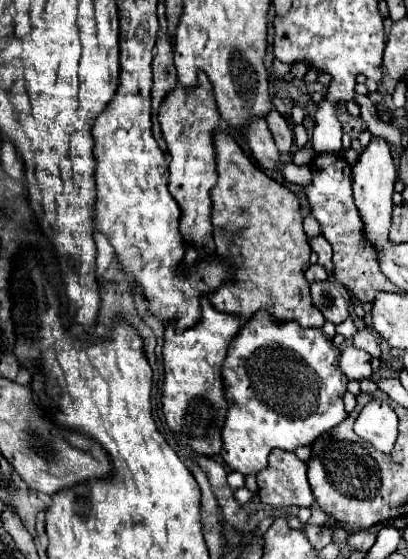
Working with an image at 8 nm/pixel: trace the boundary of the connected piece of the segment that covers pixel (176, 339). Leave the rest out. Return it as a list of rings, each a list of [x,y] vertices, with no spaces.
[[[207,297],[201,301],[201,321],[185,331],[175,331],[173,325],[165,327],[163,335],[163,415],[169,429],[187,443],[195,453],[213,457],[221,451],[221,427],[227,413],[223,397],[221,363],[227,355],[231,339],[241,329],[241,319],[217,311]]]

